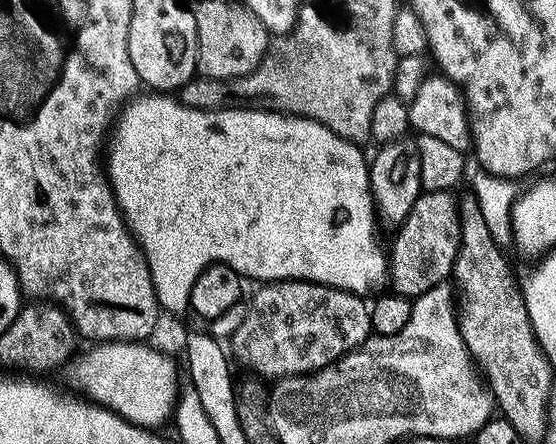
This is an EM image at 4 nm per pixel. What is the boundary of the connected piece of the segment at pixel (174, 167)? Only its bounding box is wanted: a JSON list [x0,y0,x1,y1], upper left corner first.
[103,93,387,312]

